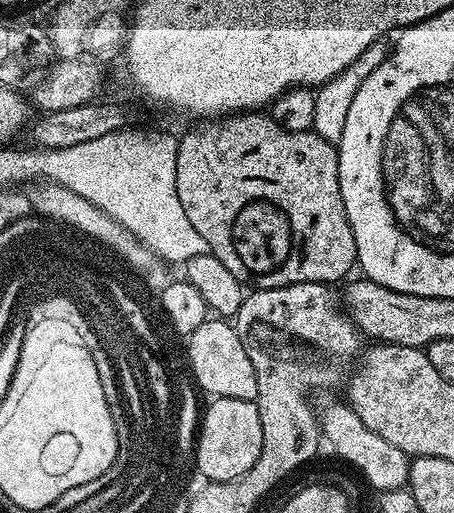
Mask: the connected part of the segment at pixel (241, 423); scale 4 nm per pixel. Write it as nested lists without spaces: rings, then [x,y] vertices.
[[[214,397],[204,406],[196,434],[196,472],[205,476],[206,482],[239,479],[263,451],[263,423],[259,423],[256,401]]]

